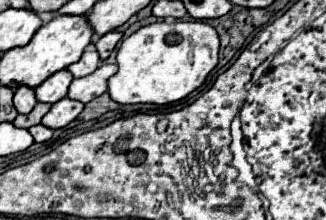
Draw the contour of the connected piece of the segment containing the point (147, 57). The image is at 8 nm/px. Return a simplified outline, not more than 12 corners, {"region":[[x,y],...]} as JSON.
{"region":[[156,21],[120,43],[114,101],[168,105],[218,65],[204,21]]}

